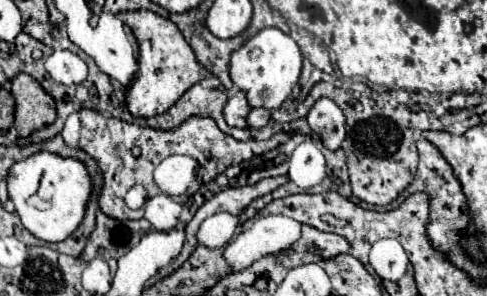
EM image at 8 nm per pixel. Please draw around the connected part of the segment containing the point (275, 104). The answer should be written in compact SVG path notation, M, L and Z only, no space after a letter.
M265 27L253 37L249 37L239 49L231 53L229 59L229 77L237 91L243 91L249 107L279 109L281 103L291 93L301 73L301 51L299 45L281 29Z

